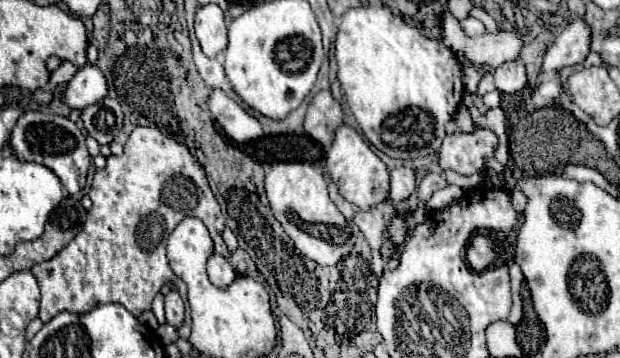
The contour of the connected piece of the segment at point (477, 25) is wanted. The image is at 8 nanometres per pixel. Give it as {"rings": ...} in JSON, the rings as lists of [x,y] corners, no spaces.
{"rings":[[[466,17],[464,21],[460,21],[460,25],[466,31],[466,35],[470,35],[470,37],[476,37],[476,35],[484,35],[486,33],[484,25],[478,19],[474,19],[474,17]]]}

